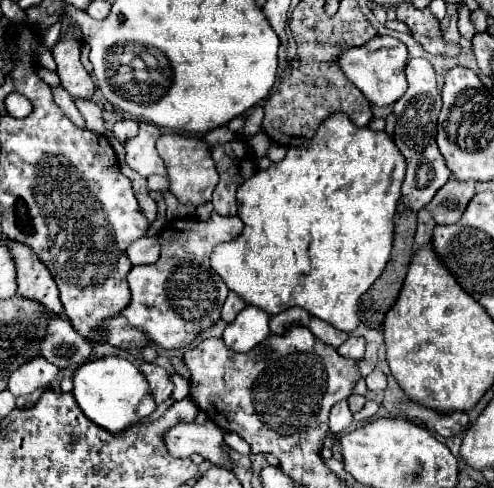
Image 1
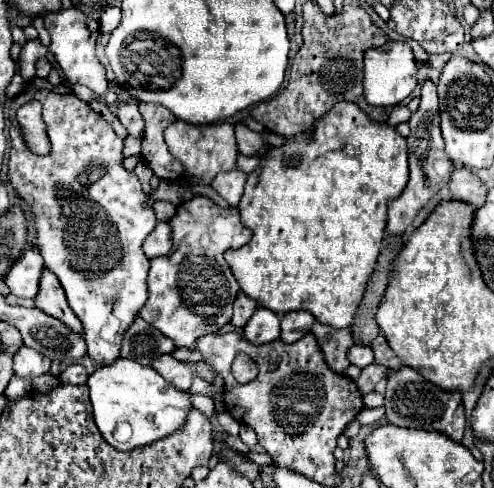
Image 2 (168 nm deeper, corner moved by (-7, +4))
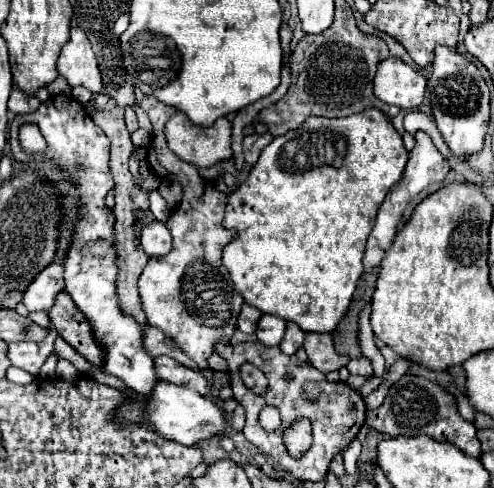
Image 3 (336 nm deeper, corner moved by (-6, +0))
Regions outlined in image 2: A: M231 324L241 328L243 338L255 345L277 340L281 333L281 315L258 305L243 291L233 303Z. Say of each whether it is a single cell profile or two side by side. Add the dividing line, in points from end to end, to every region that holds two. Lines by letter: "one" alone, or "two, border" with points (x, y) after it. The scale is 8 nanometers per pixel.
A: two, border (258, 305), (250, 317), (241, 328)

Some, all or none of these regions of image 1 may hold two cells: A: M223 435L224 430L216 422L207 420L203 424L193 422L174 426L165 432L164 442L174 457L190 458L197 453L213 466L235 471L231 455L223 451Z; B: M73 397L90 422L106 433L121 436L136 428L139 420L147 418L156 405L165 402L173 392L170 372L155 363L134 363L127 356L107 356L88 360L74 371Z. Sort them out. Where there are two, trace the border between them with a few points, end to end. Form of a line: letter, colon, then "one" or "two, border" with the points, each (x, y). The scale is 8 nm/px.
A: one
B: two, border (138, 364), (137, 367), (146, 380), (156, 404)

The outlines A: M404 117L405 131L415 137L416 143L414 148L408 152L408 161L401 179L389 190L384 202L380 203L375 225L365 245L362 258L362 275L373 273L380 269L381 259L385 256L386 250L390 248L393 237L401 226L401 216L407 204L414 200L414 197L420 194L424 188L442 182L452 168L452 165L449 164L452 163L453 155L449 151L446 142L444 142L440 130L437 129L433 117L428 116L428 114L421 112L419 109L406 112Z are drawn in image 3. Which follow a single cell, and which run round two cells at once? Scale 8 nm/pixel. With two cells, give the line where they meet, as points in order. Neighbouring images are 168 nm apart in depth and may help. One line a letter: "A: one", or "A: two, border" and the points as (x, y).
A: two, border (413, 135), (417, 131), (424, 131), (436, 149), (445, 158), (450, 160)

